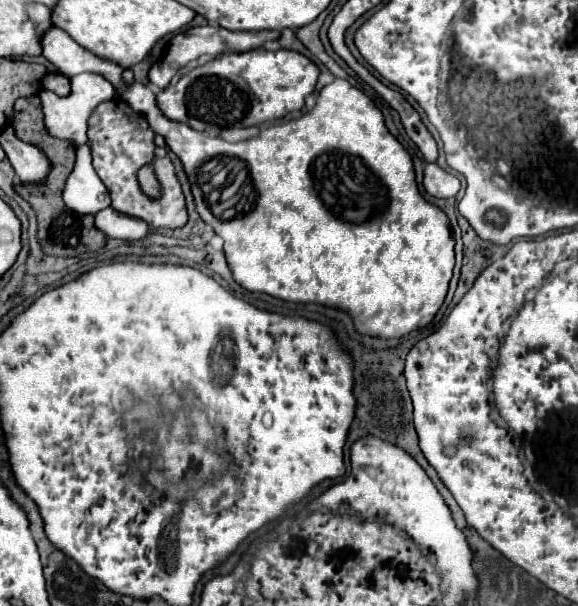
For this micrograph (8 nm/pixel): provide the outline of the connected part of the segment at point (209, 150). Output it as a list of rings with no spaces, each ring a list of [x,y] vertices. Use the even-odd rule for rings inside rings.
[[[56,26],[44,34],[42,50],[58,72],[68,78],[80,72],[100,72],[102,76],[108,76],[122,92],[122,98],[148,120],[150,128],[166,138],[166,144],[182,160],[190,178],[198,214],[220,238],[224,238],[228,268],[242,288],[250,292],[264,292],[284,302],[306,302],[342,310],[352,316],[360,334],[374,338],[402,338],[432,322],[446,298],[454,268],[454,238],[448,216],[438,206],[422,198],[416,186],[410,154],[388,132],[382,112],[374,106],[374,102],[350,82],[336,78],[320,90],[312,112],[298,120],[266,128],[258,138],[234,144],[222,138],[210,138],[186,124],[164,118],[156,106],[156,96],[148,86],[134,82],[126,88],[120,76],[122,68],[92,56]],[[218,156],[238,156],[248,166],[258,192],[258,206],[246,216],[228,222],[218,220],[210,212],[196,178],[198,168]]]

